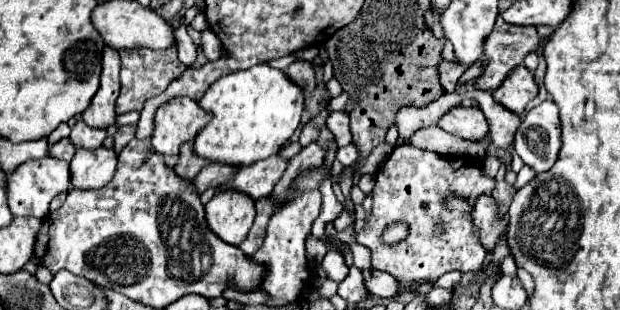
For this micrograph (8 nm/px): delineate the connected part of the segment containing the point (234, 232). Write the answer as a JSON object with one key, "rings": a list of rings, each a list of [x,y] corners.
{"rings":[[[219,192],[205,206],[205,218],[223,242],[239,246],[255,220],[255,202],[239,192]]]}

